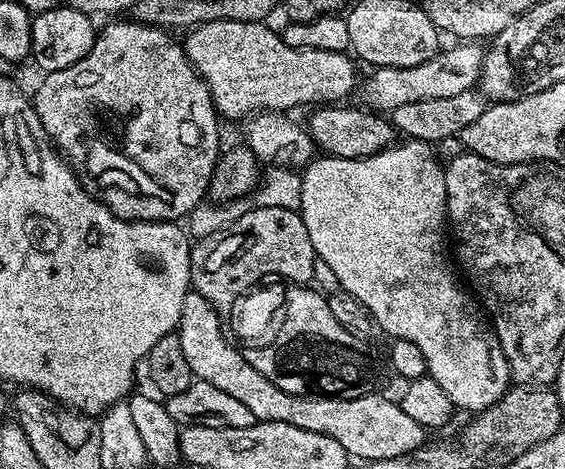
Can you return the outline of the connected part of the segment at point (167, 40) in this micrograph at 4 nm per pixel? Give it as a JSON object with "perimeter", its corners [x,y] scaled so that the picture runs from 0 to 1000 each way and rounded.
{"perimeter":[[[193,47],[193,51],[184,62],[177,62],[175,75],[165,90],[165,104],[156,111],[147,126],[140,132],[133,132],[133,141],[119,141],[119,149],[97,149],[96,154],[78,156],[73,181],[65,188],[65,198],[57,198],[55,220],[58,232],[69,243],[73,262],[80,267],[80,279],[85,281],[88,299],[94,301],[103,324],[115,335],[120,352],[127,358],[131,371],[136,375],[138,388],[147,394],[150,407],[158,412],[159,418],[170,422],[177,435],[189,439],[189,448],[196,448],[211,465],[219,469],[296,469],[301,473],[319,471],[322,465],[333,463],[336,452],[342,452],[358,433],[356,426],[361,418],[366,418],[370,409],[370,388],[377,382],[377,365],[384,358],[384,343],[393,330],[395,313],[391,316],[391,281],[384,275],[384,262],[388,262],[388,249],[384,243],[384,228],[377,224],[377,211],[370,198],[370,186],[363,179],[363,168],[342,145],[342,136],[331,124],[326,100],[319,92],[313,94],[304,85],[301,70],[290,60],[269,60],[265,51],[244,51],[241,47],[227,47],[228,51],[200,51],[207,47]]]}

